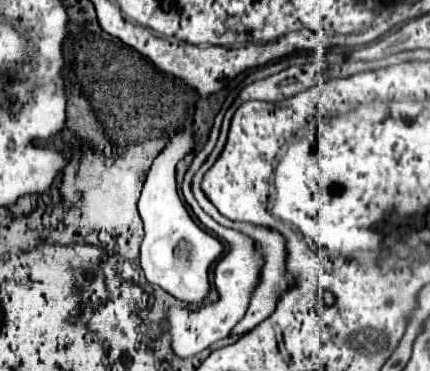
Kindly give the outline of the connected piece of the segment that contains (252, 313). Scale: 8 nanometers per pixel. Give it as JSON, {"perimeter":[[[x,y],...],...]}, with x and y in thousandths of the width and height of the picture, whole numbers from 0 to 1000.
{"perimeter":[[[493,423],[470,445],[470,456],[465,456],[465,461],[451,472],[451,482],[447,482],[447,515],[451,515],[451,531],[460,536],[465,558],[470,558],[498,596],[507,596],[512,606],[540,612],[540,617],[563,623],[563,628],[572,628],[572,633],[581,633],[581,639],[591,633],[595,655],[605,655],[605,660],[614,666],[614,677],[619,677],[619,714],[614,714],[614,730],[609,730],[609,757],[605,757],[600,779],[595,779],[591,795],[586,795],[586,811],[581,811],[581,827],[577,827],[567,860],[540,887],[540,903],[563,903],[567,892],[591,887],[600,871],[609,871],[619,854],[628,854],[628,849],[637,844],[637,833],[642,833],[642,822],[647,822],[647,806],[651,806],[651,795],[656,795],[656,779],[674,779],[674,768],[684,768],[684,752],[679,752],[679,741],[665,730],[665,644],[660,644],[647,623],[633,623],[633,617],[619,617],[619,612],[605,612],[605,606],[581,606],[581,601],[535,596],[535,590],[526,590],[526,585],[521,585],[521,580],[488,547],[488,536],[470,520],[465,493],[470,493],[470,477],[474,477],[474,466],[484,461],[488,445],[493,445]]]}

